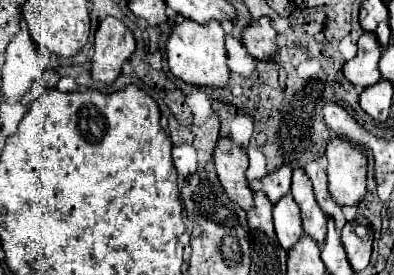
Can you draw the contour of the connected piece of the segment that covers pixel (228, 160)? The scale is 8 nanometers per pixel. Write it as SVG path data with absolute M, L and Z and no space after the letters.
M220 138L214 146L214 164L222 188L230 200L244 210L252 210L252 190L248 188L246 150L236 146L230 138Z

